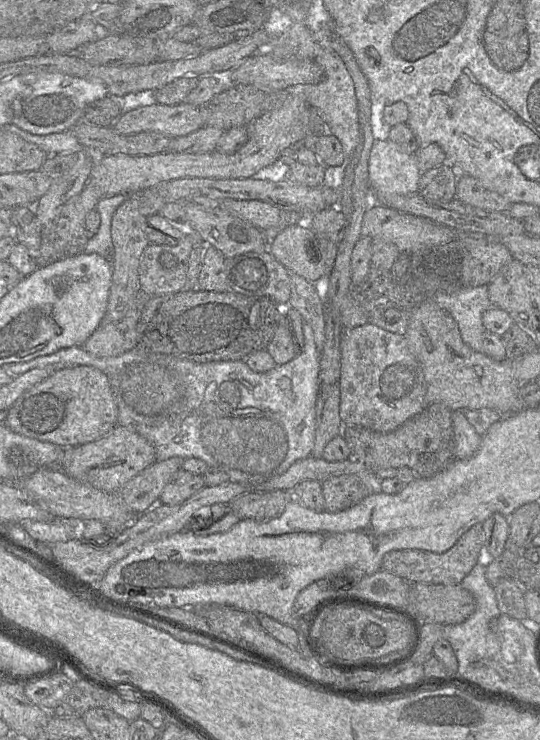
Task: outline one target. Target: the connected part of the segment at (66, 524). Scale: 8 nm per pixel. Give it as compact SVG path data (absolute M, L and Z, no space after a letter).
M69 519L23 520L20 524L32 538L44 543L53 544L76 539L76 530Z

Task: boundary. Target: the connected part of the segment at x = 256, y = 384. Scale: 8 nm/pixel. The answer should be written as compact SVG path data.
M303 323L304 347L291 361L283 365L276 365L265 373L252 371L245 360L196 363L190 360L178 359L172 356L148 352L144 347L135 347L131 351L115 357L96 357L81 346L72 346L69 350L37 357L28 362L9 363L4 365L5 371L12 376L20 376L30 370L45 368L46 366L69 367L91 366L102 371L108 378L116 404L118 406L118 425L133 430L150 441L156 451L156 461L163 461L171 457L183 459L195 457L205 461L208 466L223 470L229 475L230 481L239 482L250 487L259 487L269 479L284 473L294 462L307 458L315 443L316 433L316 401L320 388L320 358L316 348L314 333L310 325Z

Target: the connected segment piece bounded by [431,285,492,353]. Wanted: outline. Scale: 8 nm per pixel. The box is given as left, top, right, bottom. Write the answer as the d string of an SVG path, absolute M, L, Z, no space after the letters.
M487 285L437 291L431 299L454 318L463 342L472 350L484 353L486 329L482 315L492 306Z

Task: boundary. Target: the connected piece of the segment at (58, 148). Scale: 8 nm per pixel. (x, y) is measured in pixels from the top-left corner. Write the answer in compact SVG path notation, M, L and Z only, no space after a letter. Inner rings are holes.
M6 125L4 128L19 135L24 140L36 144L48 155L67 152L78 153L83 149L82 145L71 130L48 135L34 135L15 125Z

